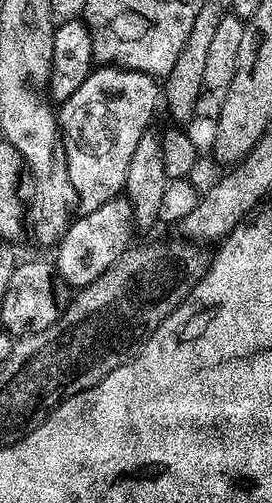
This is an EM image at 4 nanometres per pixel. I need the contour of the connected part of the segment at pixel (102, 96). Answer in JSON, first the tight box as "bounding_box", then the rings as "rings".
{"bounding_box":[58,64,161,211],"rings":[[[103,64],[92,69],[85,84],[58,107],[61,154],[67,157],[65,173],[84,211],[99,208],[124,189],[137,142],[152,125],[155,105],[160,102],[161,86],[152,75]]]}

